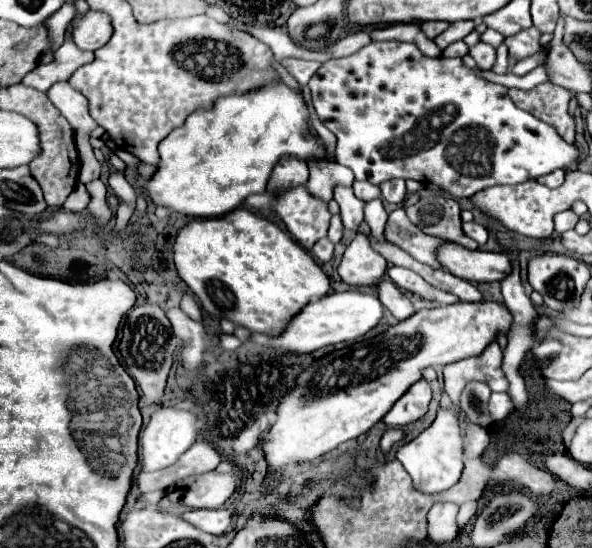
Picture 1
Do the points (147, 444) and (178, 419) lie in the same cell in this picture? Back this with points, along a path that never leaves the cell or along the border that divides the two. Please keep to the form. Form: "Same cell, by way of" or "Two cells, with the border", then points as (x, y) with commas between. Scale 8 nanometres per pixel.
Same cell, by way of (162, 437)

